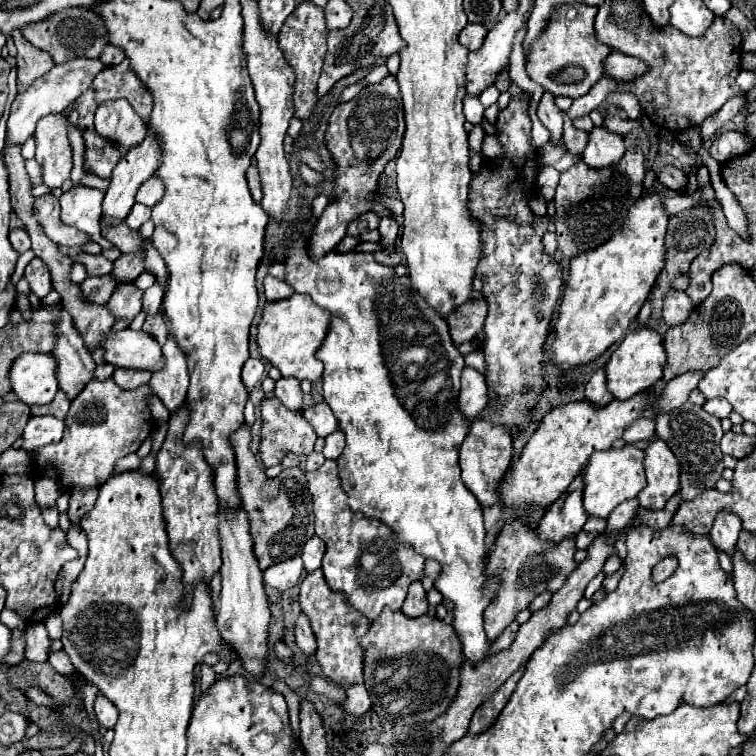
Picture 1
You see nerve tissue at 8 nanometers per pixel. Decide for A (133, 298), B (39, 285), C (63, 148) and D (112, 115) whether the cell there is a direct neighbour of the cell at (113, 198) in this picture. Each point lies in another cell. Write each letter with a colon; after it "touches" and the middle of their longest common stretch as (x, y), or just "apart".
A: apart
B: apart
C: apart
D: touches (135, 144)

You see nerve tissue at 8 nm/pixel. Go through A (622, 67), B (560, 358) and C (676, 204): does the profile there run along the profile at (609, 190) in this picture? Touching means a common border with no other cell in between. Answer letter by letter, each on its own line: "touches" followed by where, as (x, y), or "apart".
A: apart
B: touches (612, 234)
C: apart

